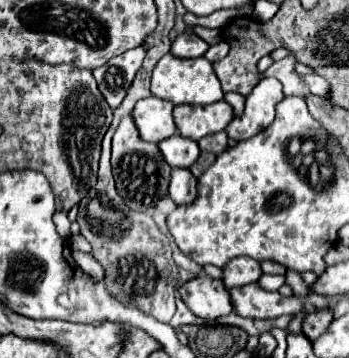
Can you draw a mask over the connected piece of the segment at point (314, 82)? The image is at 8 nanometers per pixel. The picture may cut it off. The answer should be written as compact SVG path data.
M306 75L304 81L310 85L310 93L320 95L320 97L328 97L330 95L330 83L320 77L320 75Z

